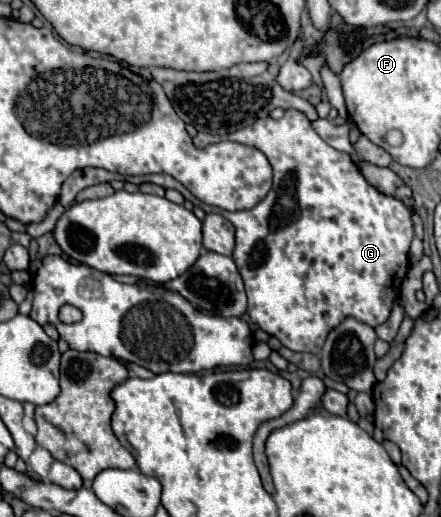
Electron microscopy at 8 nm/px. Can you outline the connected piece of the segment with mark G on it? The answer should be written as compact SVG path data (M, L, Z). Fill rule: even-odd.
M288 109L278 121L270 117L258 119L252 127L244 127L244 131L226 135L226 141L252 145L260 149L272 163L272 189L252 209L230 213L210 207L196 199L180 181L172 179L170 175L142 175L130 177L130 181L138 185L156 183L164 189L176 189L196 207L202 207L206 213L220 213L236 227L236 249L232 259L246 285L250 319L262 331L274 335L290 351L318 355L330 329L346 317L354 317L370 327L386 323L392 305L400 297L400 287L410 267L408 249L414 239L414 229L406 205L374 189L364 175L360 175L360 169L352 163L350 155L336 151L324 139L320 139L310 127L308 117L296 109Z

